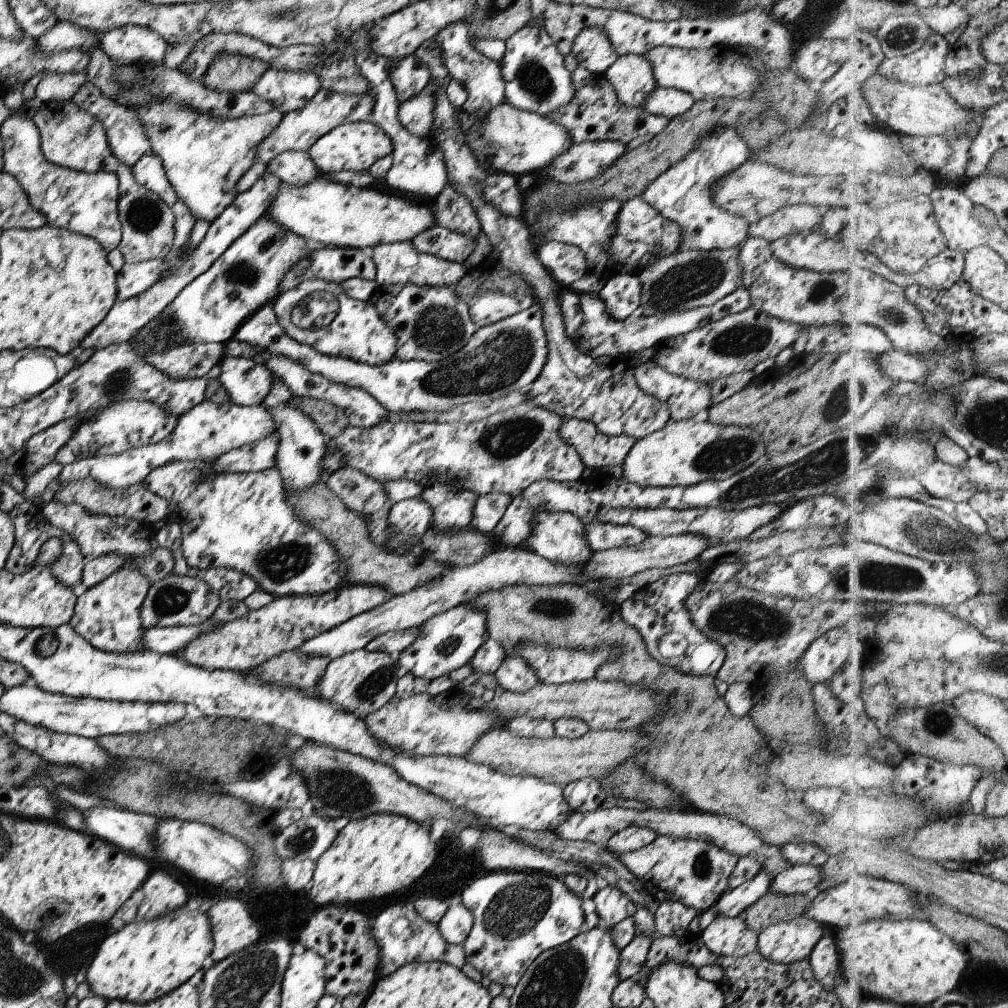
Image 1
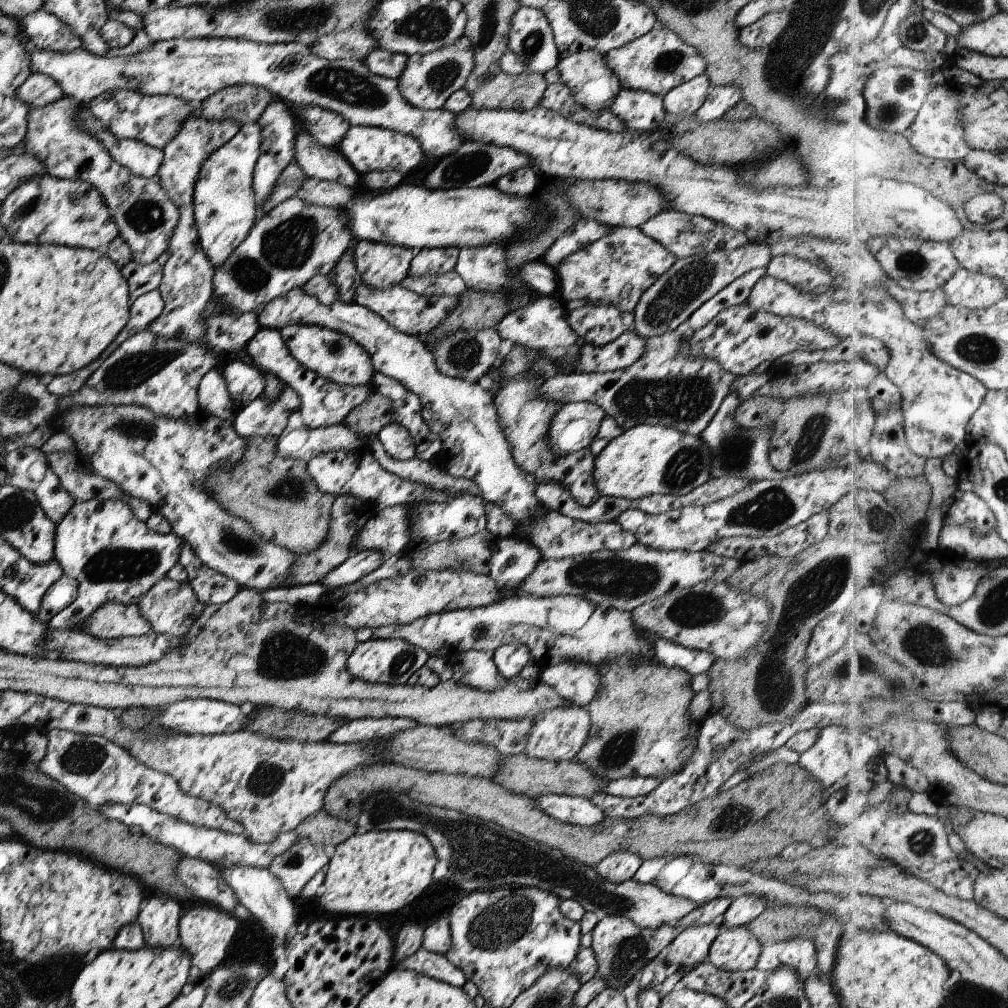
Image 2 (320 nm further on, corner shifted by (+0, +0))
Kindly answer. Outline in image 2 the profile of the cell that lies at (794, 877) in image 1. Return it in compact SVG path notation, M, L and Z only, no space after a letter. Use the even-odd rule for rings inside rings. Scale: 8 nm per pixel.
M745 894L731 901L729 908L723 912L718 920L722 928L735 928L735 926L746 926L754 920L770 905L765 902L765 898L754 894Z

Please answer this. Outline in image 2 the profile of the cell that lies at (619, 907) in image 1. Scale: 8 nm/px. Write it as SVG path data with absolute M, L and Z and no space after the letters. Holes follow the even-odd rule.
M619 914L603 916L591 930L590 948L593 950L595 960L597 960L597 972L594 976L603 978L608 988L622 991L625 984L638 976L641 968L649 960L655 958L663 948L666 948L682 930L683 926L675 928L674 923L663 924L659 931L649 928L637 928L637 924L633 924L625 916L619 916Z

